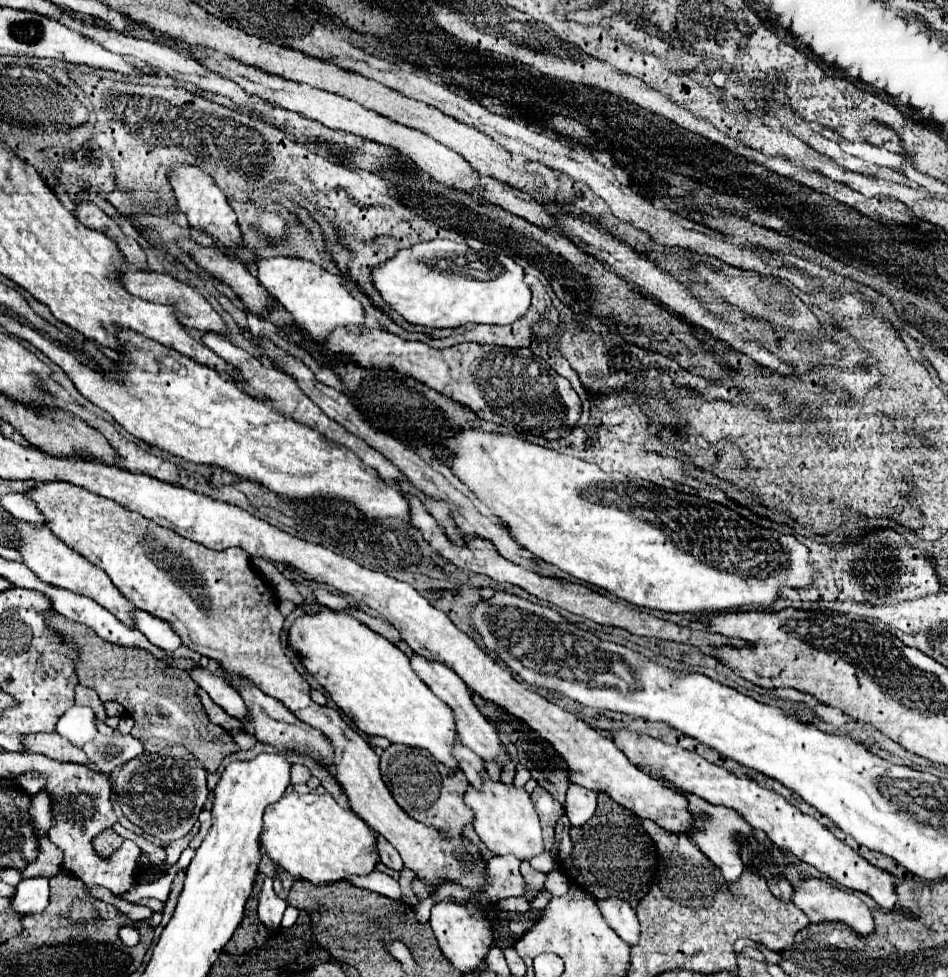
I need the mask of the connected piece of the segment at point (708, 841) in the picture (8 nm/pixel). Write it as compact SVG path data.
M668 785L670 789L682 793L686 799L688 799L688 811L692 813L694 817L694 823L692 823L692 829L690 829L690 839L702 849L702 853L706 857L710 857L710 861L714 865L718 865L718 869L724 873L726 881L728 883L734 883L740 873L744 871L744 865L742 865L742 859L740 859L740 845L736 843L736 835L738 833L754 833L754 829L744 821L744 817L740 813L736 813L734 809L726 809L722 805L712 805L700 797L694 797L694 795L686 795L684 791L680 791L678 787L674 785Z

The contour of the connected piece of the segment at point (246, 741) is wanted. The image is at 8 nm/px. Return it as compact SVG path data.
M230 733L230 735L236 739L236 743L240 745L242 751L250 751L256 745L256 737L254 735L248 735L248 733Z

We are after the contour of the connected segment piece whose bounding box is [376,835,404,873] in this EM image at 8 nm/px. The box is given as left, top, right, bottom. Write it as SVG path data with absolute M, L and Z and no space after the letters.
M376 835L376 837L378 837L378 853L380 853L382 863L384 863L386 867L390 867L390 869L394 869L394 871L400 873L400 871L404 869L404 863L402 863L400 855L396 853L396 849L394 849L388 841L382 839L382 835Z

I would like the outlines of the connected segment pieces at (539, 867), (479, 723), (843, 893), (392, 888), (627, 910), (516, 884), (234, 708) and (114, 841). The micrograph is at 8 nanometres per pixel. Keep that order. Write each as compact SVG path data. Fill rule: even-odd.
M544 851L532 858L530 864L536 871L542 871L542 873L548 873L554 868L554 862L549 851Z
M414 655L414 657L410 659L410 663L412 663L412 669L416 671L416 675L454 711L458 741L460 741L462 745L466 745L468 749L472 749L476 755L480 755L484 761L488 761L490 757L498 757L498 761L500 761L502 765L506 765L508 757L506 757L504 747L502 747L502 743L500 743L500 739L498 739L498 733L496 733L494 727L480 715L480 711L478 711L476 705L472 703L472 693L468 691L468 687L464 685L464 681L462 681L452 669L448 669L446 665L428 661L428 659L420 657L420 655Z
M806 877L794 883L792 887L792 901L798 905L810 919L810 923L822 923L822 921L842 921L850 929L854 929L858 935L868 935L874 931L874 921L872 921L872 911L854 895L848 893L848 889L838 887L834 883L826 883L822 879Z
M374 871L366 877L350 877L348 879L350 883L358 885L358 887L364 887L364 889L370 889L374 893L380 893L380 895L386 895L390 899L400 899L400 885L396 879L380 873L380 871Z
M600 899L598 909L606 923L628 943L636 945L638 943L638 919L636 911L624 901L624 899Z
M514 855L492 857L486 869L486 895L490 899L522 897L526 883L520 875L520 859Z
M194 667L188 671L188 675L192 677L192 681L204 689L210 699L220 705L230 717L238 719L238 721L248 721L250 715L248 715L248 707L246 703L242 701L240 693L224 679L224 677L218 677L218 675L212 675L210 671L202 669L202 667Z
M114 829L102 831L98 837L94 837L94 851L102 859L110 859L110 855L122 845L122 837L114 833Z

